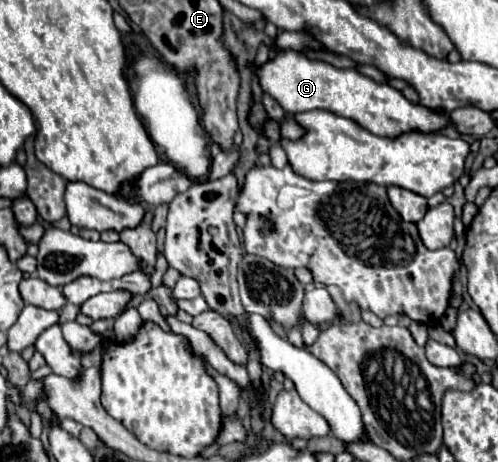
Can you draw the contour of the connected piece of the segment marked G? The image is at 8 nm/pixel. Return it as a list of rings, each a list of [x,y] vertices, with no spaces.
[[[281,50],[263,66],[251,64],[249,68],[259,78],[259,86],[263,88],[263,92],[275,98],[285,112],[295,114],[317,108],[329,110],[337,116],[355,120],[377,136],[399,136],[411,130],[437,132],[449,124],[449,116],[445,112],[439,114],[421,104],[411,104],[399,90],[387,84],[377,84],[357,70],[341,70],[329,62],[309,58],[297,50]]]

